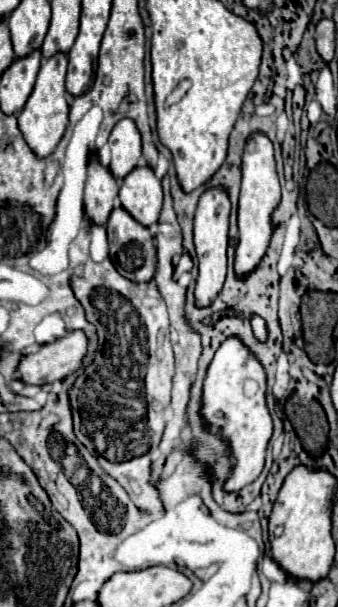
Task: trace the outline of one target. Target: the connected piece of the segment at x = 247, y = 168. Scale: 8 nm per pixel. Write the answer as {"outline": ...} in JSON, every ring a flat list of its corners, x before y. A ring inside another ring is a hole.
{"outline":[[254,132,246,140,244,158,242,158,242,188,240,188,240,200,238,200,238,234,240,236,238,236,236,264,234,264,238,276,250,272,264,256,268,248,268,240,272,236,270,214,278,202,280,202,280,182,278,182,272,142,266,134]]}

